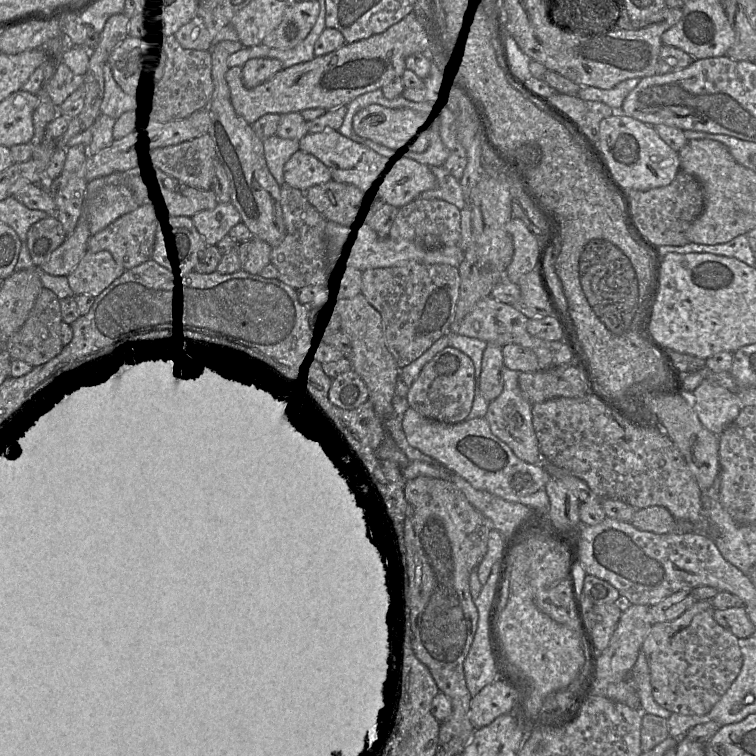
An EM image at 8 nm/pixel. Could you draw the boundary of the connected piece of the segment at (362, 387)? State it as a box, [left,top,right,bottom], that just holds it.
[329,369,369,410]

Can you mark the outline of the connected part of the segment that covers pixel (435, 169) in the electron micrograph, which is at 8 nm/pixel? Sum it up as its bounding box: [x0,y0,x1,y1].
[417,166,466,210]

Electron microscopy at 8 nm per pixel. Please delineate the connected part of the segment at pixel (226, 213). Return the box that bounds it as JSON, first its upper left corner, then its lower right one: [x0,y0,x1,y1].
[192,202,241,245]

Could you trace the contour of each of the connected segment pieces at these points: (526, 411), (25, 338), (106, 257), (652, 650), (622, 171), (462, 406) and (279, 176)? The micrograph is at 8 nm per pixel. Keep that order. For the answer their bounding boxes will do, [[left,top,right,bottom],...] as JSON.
[[484,366,543,464],[6,288,63,366],[67,251,124,298],[643,601,743,716],[599,112,680,195],[409,346,475,423],[263,135,300,184]]

